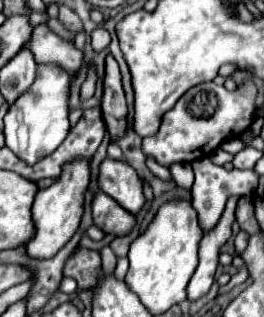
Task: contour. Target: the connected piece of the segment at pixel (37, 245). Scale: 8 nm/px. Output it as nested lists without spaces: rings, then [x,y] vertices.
[[[75,158],[75,162],[67,162],[63,166],[63,174],[47,188],[39,190],[33,202],[33,222],[35,222],[35,238],[27,244],[27,254],[35,260],[45,260],[55,256],[77,232],[85,206],[85,192],[91,180],[91,158]]]

